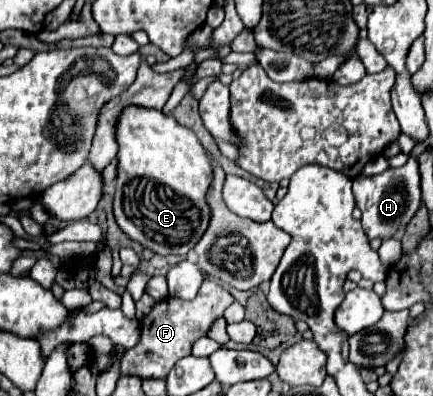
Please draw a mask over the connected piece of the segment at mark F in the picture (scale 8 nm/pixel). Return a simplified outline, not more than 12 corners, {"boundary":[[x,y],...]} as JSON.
{"boundary":[[205,277],[141,321],[121,375],[167,379],[235,299]]}

